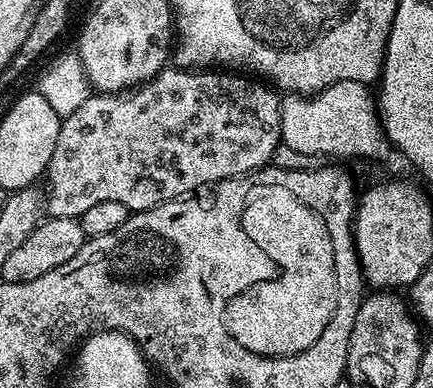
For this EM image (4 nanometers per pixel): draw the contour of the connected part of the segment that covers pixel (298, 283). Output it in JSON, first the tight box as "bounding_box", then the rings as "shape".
{"bounding_box":[223,187,336,358],"shape":[[[276,187],[258,190],[263,197],[249,201],[252,207],[246,213],[246,229],[254,241],[260,241],[258,245],[262,245],[270,257],[288,257],[288,261],[284,261],[284,289],[258,289],[248,301],[234,301],[223,318],[223,325],[243,348],[251,352],[272,358],[297,355],[323,335],[322,328],[328,327],[336,309],[334,247],[320,215],[302,201],[292,199],[290,191]]]}

